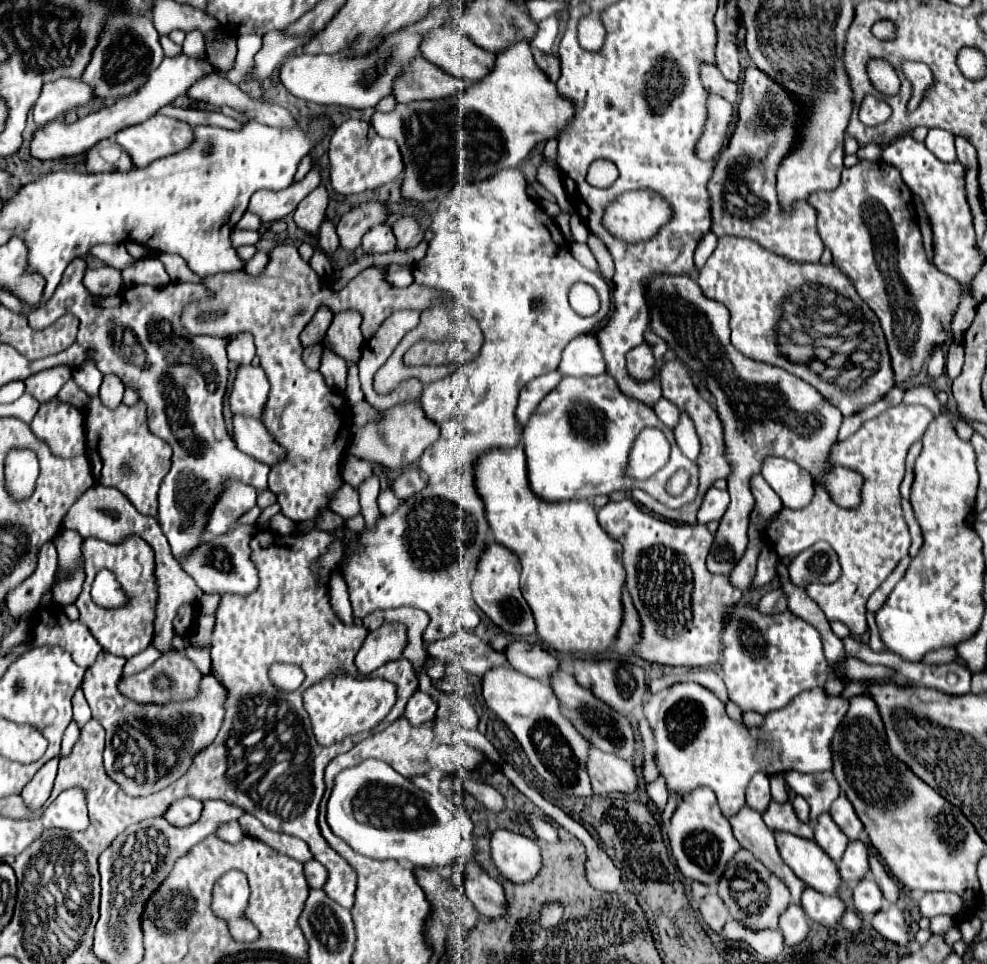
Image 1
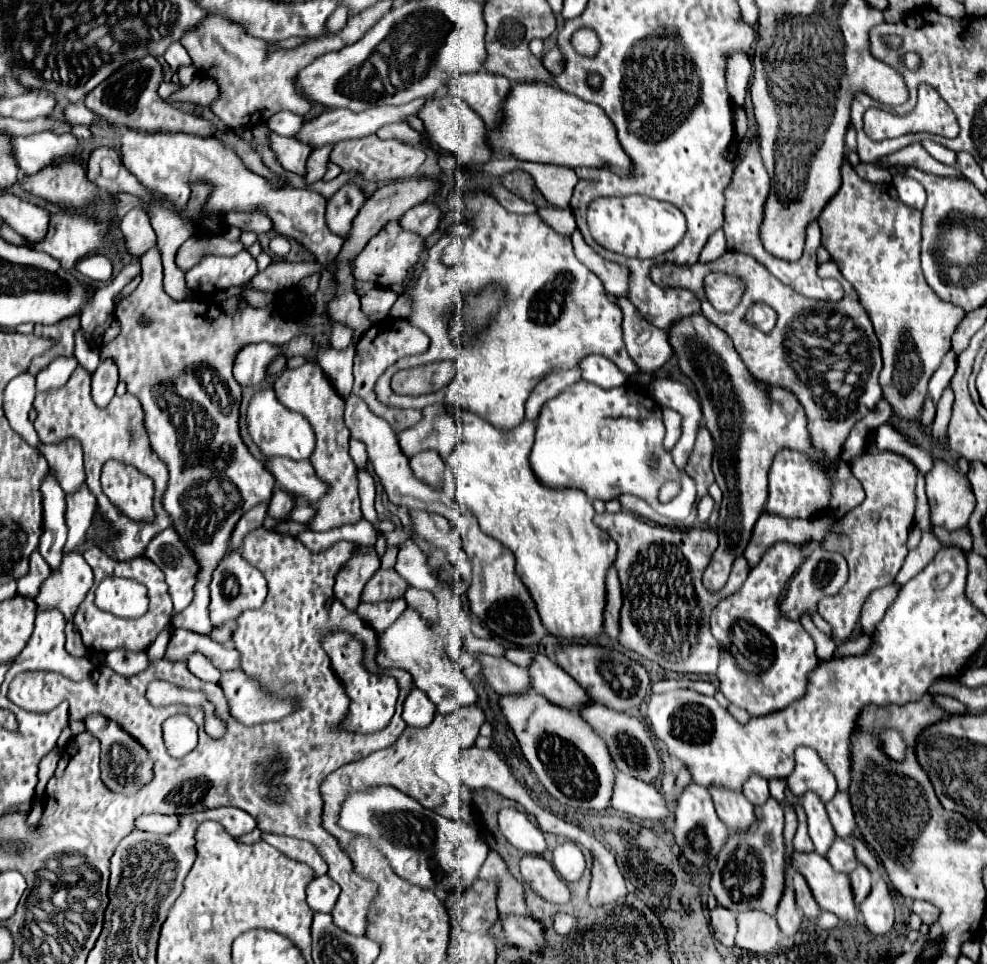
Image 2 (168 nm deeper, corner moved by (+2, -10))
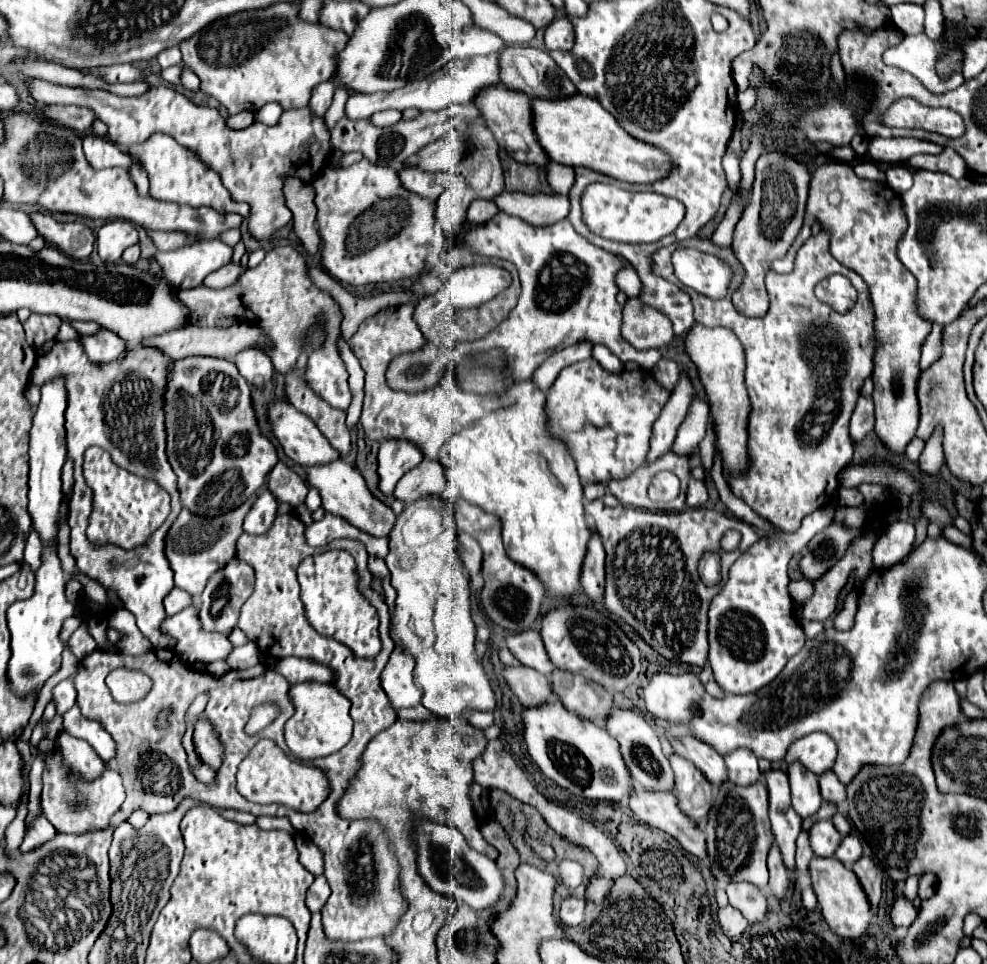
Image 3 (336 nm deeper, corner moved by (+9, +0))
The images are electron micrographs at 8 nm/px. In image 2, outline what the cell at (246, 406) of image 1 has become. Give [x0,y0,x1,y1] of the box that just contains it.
[247,389,315,461]

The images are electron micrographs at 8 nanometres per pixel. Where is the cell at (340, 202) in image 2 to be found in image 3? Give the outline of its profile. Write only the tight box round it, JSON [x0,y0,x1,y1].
[312,159,436,285]

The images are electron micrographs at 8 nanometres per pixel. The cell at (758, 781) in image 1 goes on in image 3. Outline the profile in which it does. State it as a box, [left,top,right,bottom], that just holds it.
[724,749,760,785]

